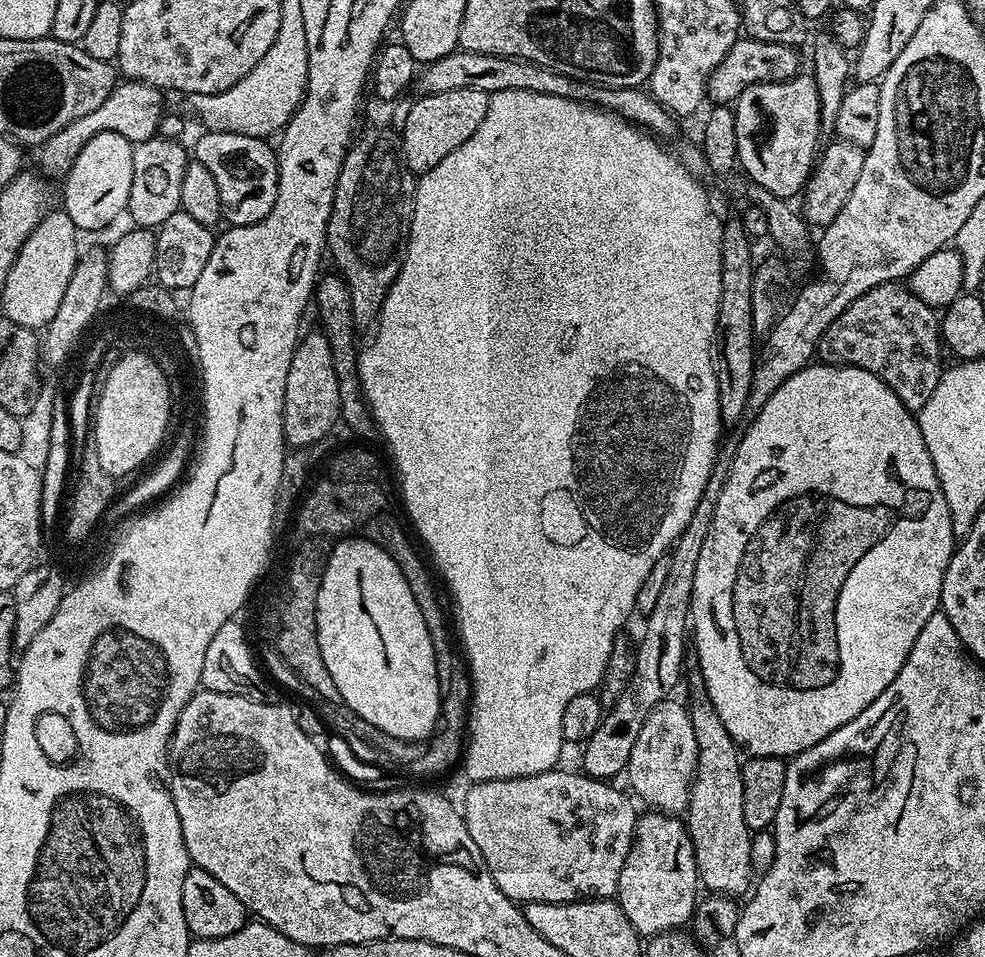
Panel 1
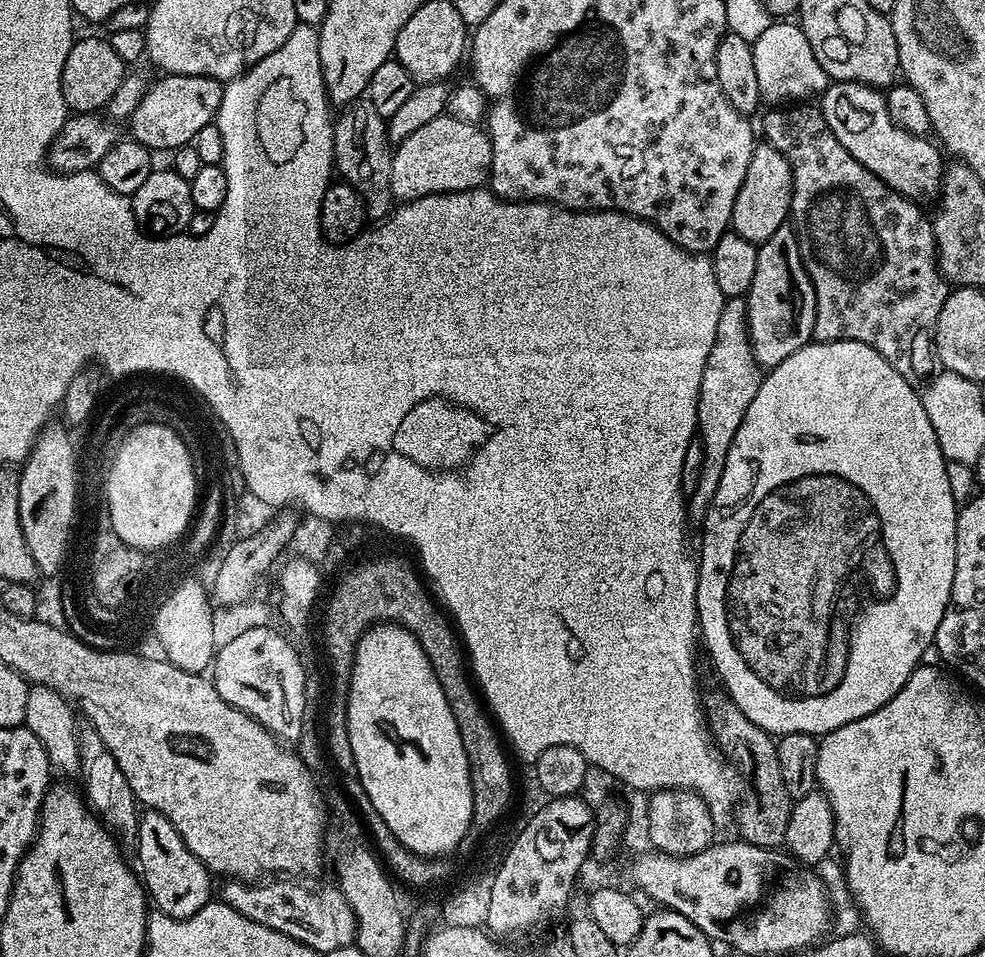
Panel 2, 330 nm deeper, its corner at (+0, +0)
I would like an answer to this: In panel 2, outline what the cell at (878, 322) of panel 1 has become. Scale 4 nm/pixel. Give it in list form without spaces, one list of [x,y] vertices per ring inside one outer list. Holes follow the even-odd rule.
[[[800,102],[795,106],[776,106],[768,110],[768,113],[764,116],[763,139],[767,143],[773,144],[788,159],[792,167],[790,227],[796,231],[798,246],[802,250],[802,258],[808,265],[808,273],[816,291],[816,317],[814,318],[812,340],[821,344],[838,342],[839,340],[862,342],[866,346],[878,350],[878,354],[882,354],[882,358],[886,358],[886,362],[890,362],[890,366],[894,366],[894,370],[898,370],[898,374],[902,374],[902,378],[906,378],[906,382],[910,382],[914,386],[923,386],[938,372],[936,319],[938,314],[942,314],[942,306],[946,302],[950,291],[949,281],[941,276],[940,265],[936,263],[936,243],[932,233],[931,219],[927,215],[924,217],[920,213],[923,212],[921,205],[912,203],[911,200],[896,193],[894,189],[888,188],[866,166],[856,161],[847,152],[846,148],[838,142],[838,138],[831,133],[830,126],[827,125],[826,118],[823,117],[819,107],[812,106],[811,108],[810,105],[812,104],[808,102]]]

